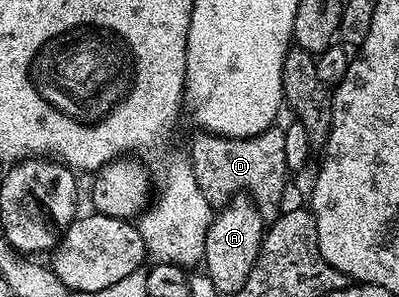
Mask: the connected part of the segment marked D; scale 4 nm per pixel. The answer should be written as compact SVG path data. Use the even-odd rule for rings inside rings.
M273 125L250 139L230 139L208 132L199 132L193 139L188 156L191 169L202 189L202 197L214 209L219 209L229 199L243 193L255 203L265 221L276 218L284 199L284 186L290 172L286 165L286 139L281 126Z

